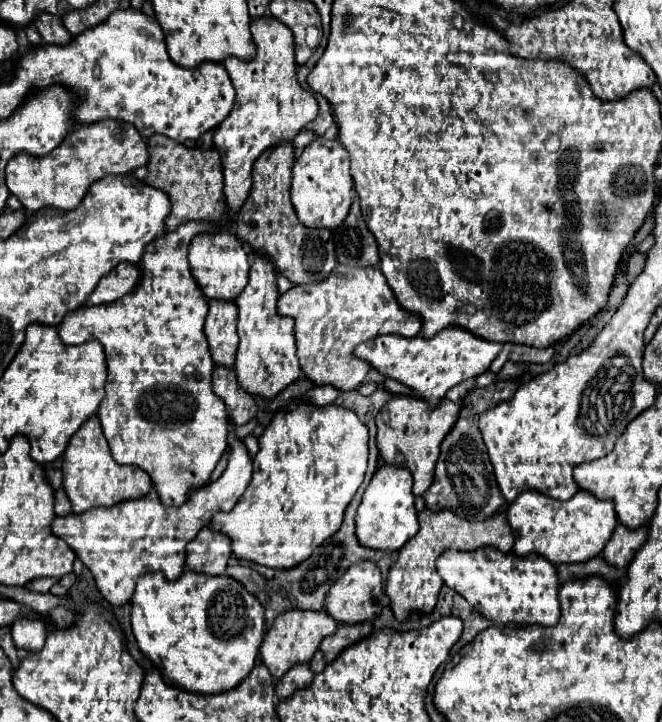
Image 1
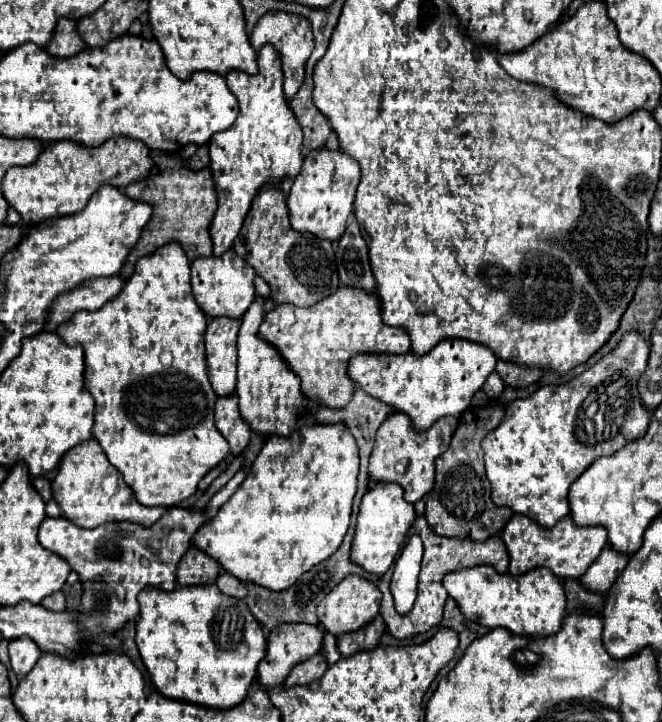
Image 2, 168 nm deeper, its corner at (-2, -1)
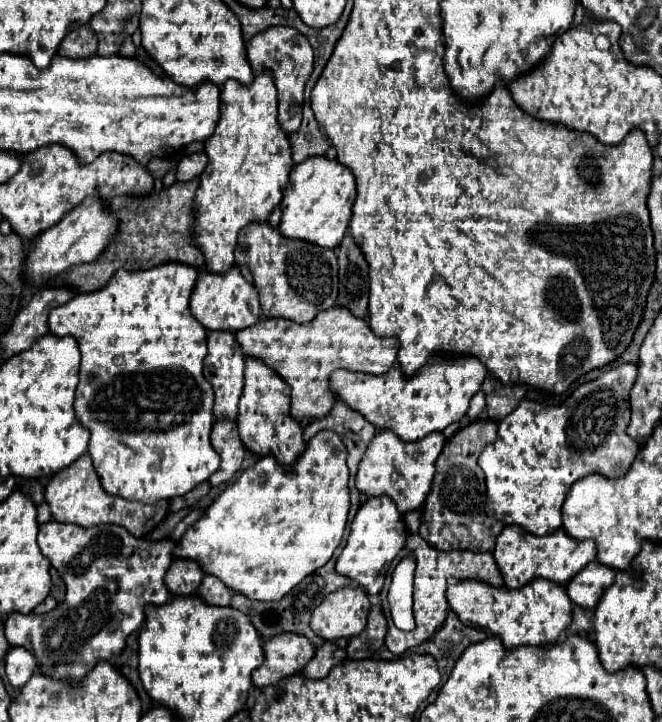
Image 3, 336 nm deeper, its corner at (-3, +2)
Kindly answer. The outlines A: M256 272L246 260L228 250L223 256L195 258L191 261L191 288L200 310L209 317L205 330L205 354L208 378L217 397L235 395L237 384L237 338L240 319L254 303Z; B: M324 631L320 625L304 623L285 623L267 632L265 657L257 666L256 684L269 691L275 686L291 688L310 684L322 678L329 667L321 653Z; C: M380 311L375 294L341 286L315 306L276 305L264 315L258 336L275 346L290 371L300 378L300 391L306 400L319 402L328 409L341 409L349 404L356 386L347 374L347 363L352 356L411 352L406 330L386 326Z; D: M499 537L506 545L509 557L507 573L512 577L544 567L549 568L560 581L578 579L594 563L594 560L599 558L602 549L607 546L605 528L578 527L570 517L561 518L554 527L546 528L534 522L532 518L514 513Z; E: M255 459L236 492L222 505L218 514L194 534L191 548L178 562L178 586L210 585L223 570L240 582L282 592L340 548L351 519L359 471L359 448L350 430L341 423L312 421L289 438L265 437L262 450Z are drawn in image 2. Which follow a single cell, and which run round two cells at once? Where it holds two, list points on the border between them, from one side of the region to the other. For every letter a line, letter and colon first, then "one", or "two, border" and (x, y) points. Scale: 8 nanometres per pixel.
A: two, border (209, 319), (211, 317), (227, 316), (239, 320)
B: two, border (320, 653), (314, 653), (298, 663), (287, 674), (283, 685)
C: one
D: one
E: two, border (192, 545), (215, 559), (222, 569)

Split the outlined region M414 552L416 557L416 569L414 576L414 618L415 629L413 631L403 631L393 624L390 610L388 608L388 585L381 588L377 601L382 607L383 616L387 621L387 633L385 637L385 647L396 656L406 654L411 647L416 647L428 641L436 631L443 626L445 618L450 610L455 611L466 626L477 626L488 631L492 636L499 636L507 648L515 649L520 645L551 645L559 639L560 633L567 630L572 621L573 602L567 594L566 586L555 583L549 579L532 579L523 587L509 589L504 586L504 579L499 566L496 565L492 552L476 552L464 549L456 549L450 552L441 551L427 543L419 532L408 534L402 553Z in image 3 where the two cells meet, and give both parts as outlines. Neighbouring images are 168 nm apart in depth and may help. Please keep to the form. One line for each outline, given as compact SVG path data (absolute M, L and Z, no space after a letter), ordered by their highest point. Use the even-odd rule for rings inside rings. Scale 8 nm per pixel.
M419 532L408 534L402 553L414 552L416 557L416 569L414 576L414 618L415 629L413 631L403 631L393 624L390 610L388 608L388 585L381 588L377 601L382 607L383 616L387 621L387 633L385 637L385 647L396 656L406 654L411 647L416 647L428 641L436 631L443 626L445 618L450 611L450 605L446 599L447 586L451 583L459 582L462 579L479 579L480 581L491 583L495 587L504 586L504 579L499 566L496 565L492 552L476 552L464 549L456 549L450 552L441 551L427 543Z
M462 579L447 586L446 599L466 626L477 626L492 636L499 636L507 648L520 645L551 645L567 630L572 621L573 602L566 586L549 579L532 579L523 587L495 587L479 579Z

